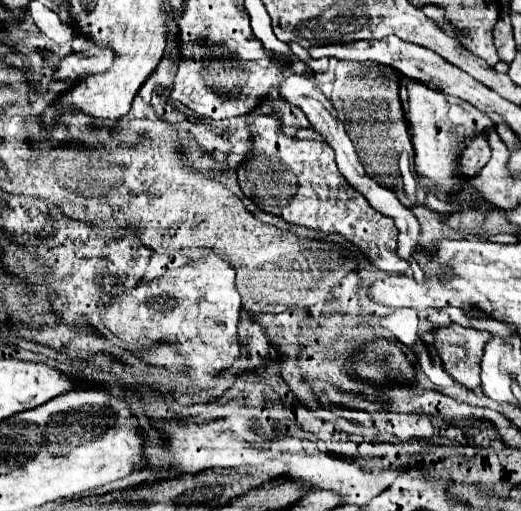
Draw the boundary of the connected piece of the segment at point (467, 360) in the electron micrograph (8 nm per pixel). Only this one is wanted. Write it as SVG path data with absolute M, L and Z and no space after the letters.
M454 323L448 325L448 329L440 327L434 331L434 347L444 371L470 391L478 391L480 363L488 341L490 333Z

